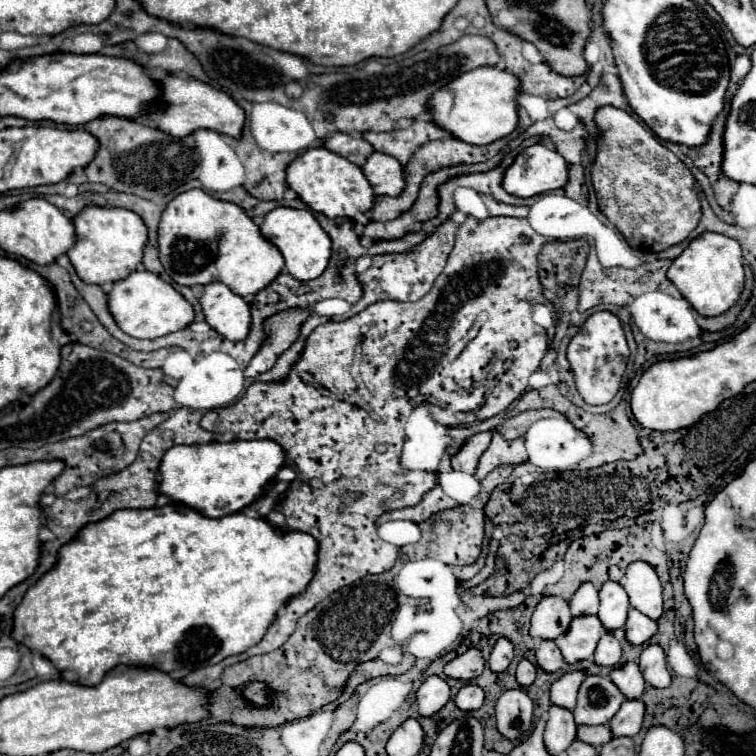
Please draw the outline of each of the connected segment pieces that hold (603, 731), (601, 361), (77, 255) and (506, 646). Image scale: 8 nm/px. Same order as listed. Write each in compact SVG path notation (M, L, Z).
M580 725L576 737L578 737L580 741L586 741L586 743L594 745L594 747L600 747L602 743L612 741L614 733L610 731L608 725Z
M610 311L592 313L578 329L578 333L570 339L566 357L574 373L576 389L588 405L604 405L612 401L628 363L628 343L620 319Z
M88 205L72 219L72 223L76 231L76 243L72 249L68 249L66 255L70 257L70 263L74 265L78 277L84 283L112 283L136 271L142 261L142 253L148 239L146 227L136 213L128 209Z
M500 637L500 639L496 641L490 657L488 657L488 665L490 665L492 671L500 673L500 671L506 671L506 669L508 669L512 657L514 657L514 647L512 647L512 643L510 643L506 637Z

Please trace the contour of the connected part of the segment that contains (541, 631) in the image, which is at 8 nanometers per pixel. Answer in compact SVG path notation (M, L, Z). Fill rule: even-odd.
M556 595L544 597L532 613L530 633L542 639L556 639L568 629L570 619L572 619L570 607L562 597Z

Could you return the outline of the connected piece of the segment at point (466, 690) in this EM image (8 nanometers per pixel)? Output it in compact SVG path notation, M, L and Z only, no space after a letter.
M468 683L468 685L464 685L464 687L456 693L454 701L456 701L458 709L462 709L462 711L474 711L474 709L480 709L480 707L482 707L484 691L482 691L478 685Z

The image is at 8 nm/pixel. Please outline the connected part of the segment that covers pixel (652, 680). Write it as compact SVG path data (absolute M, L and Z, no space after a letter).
M648 645L640 655L640 669L646 683L654 687L670 685L670 671L666 667L666 653L660 645Z

